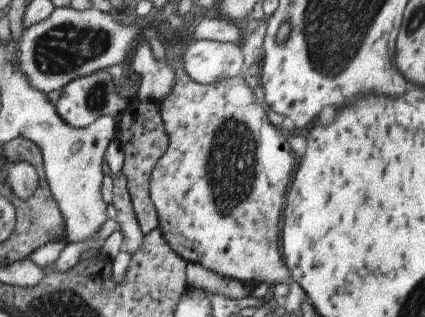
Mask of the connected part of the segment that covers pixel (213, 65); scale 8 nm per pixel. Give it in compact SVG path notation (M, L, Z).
M200 39L185 47L182 65L192 81L210 84L242 75L246 65L240 43Z

